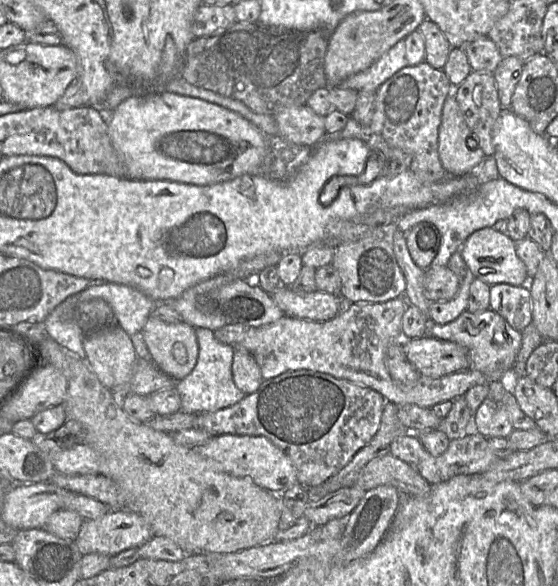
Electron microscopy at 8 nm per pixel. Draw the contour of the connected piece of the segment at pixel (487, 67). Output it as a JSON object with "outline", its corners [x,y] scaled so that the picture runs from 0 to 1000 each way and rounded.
{"outline":[[[875,61],[837,70],[823,82],[835,90],[846,121],[884,126],[901,101],[891,77]]]}

